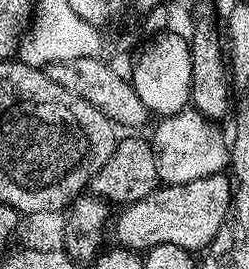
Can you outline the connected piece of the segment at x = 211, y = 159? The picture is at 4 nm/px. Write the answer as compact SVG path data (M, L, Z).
M195 108L182 109L171 117L158 122L155 134L149 137L155 151L155 170L159 172L159 181L163 185L180 185L193 179L203 179L214 173L222 173L228 168L231 159L229 141L223 138L220 126L216 122L202 117Z

